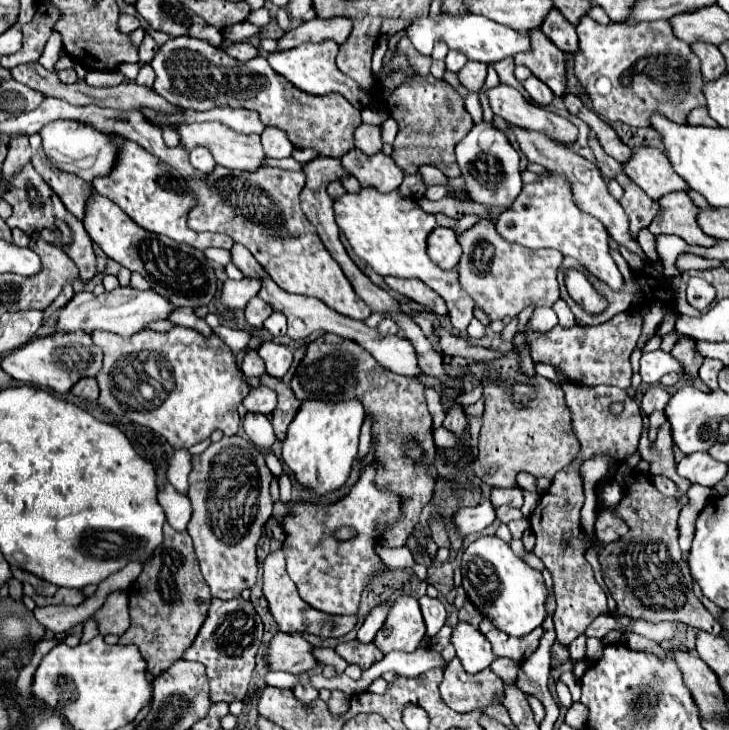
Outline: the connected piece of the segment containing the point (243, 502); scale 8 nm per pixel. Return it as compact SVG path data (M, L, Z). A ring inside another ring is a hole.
M222 437L218 443L192 457L188 499L192 503L192 519L188 535L194 541L202 575L218 599L236 599L244 589L256 583L258 561L256 547L264 523L272 515L270 497L272 473L264 463L262 451L246 437Z

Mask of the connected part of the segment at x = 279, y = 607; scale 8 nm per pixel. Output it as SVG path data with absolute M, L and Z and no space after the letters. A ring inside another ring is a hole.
M282 549L272 551L266 561L264 561L264 597L268 599L270 611L280 627L280 631L284 633L294 633L294 631L308 631L320 637L342 637L346 635L354 625L356 625L356 615L328 615L328 613L320 613L314 607L310 607L306 601L302 601L302 597L296 591L296 585L292 583L292 579L286 573L286 559Z

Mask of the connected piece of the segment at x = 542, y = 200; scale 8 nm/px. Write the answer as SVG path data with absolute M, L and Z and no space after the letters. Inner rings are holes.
M546 171L538 175L538 183L524 185L522 193L518 195L512 211L498 215L496 231L504 235L506 241L518 243L524 247L552 247L558 249L566 257L574 257L590 275L606 283L612 291L620 291L624 285L624 277L614 263L608 247L608 231L606 227L594 219L592 215L580 211L574 203L572 187L568 179L556 171Z

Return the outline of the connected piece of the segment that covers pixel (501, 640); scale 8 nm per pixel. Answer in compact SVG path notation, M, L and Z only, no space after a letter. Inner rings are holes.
M488 617L482 619L480 631L492 643L492 651L494 651L496 657L510 657L518 663L522 663L524 659L528 659L536 651L538 643L540 643L540 637L544 635L544 629L536 627L532 633L528 633L524 637L510 637L504 631L496 629L494 623Z

